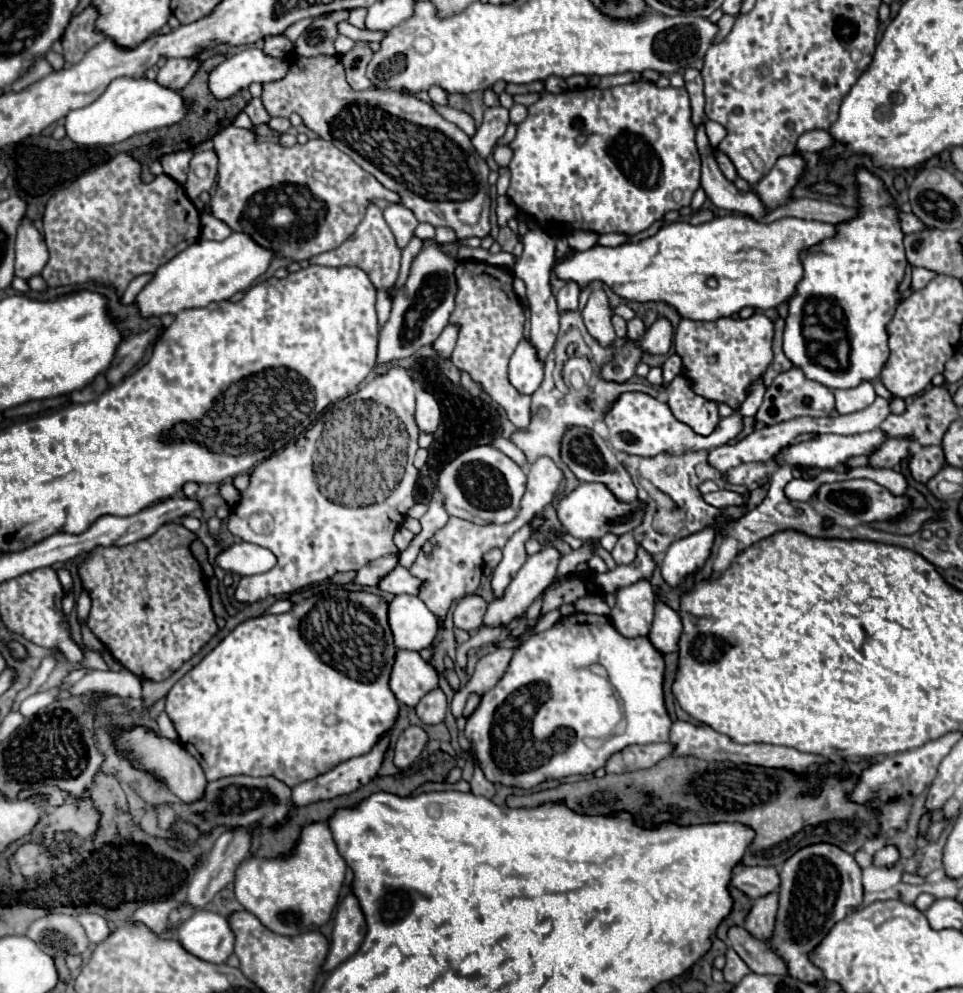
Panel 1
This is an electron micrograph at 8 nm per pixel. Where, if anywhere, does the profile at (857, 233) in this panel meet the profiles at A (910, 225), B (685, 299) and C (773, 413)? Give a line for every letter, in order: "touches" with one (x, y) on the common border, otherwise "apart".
A: touches (899, 222)
B: touches (803, 260)
C: touches (811, 378)

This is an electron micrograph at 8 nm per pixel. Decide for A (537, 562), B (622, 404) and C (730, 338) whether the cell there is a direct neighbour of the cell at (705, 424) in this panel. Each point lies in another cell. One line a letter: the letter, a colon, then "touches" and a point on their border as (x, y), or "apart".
A: apart
B: touches (690, 426)
C: touches (695, 392)

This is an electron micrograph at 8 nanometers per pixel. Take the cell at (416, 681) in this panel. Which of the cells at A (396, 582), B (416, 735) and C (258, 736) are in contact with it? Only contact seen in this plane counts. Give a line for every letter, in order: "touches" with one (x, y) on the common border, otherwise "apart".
A: apart
B: apart
C: touches (389, 681)

